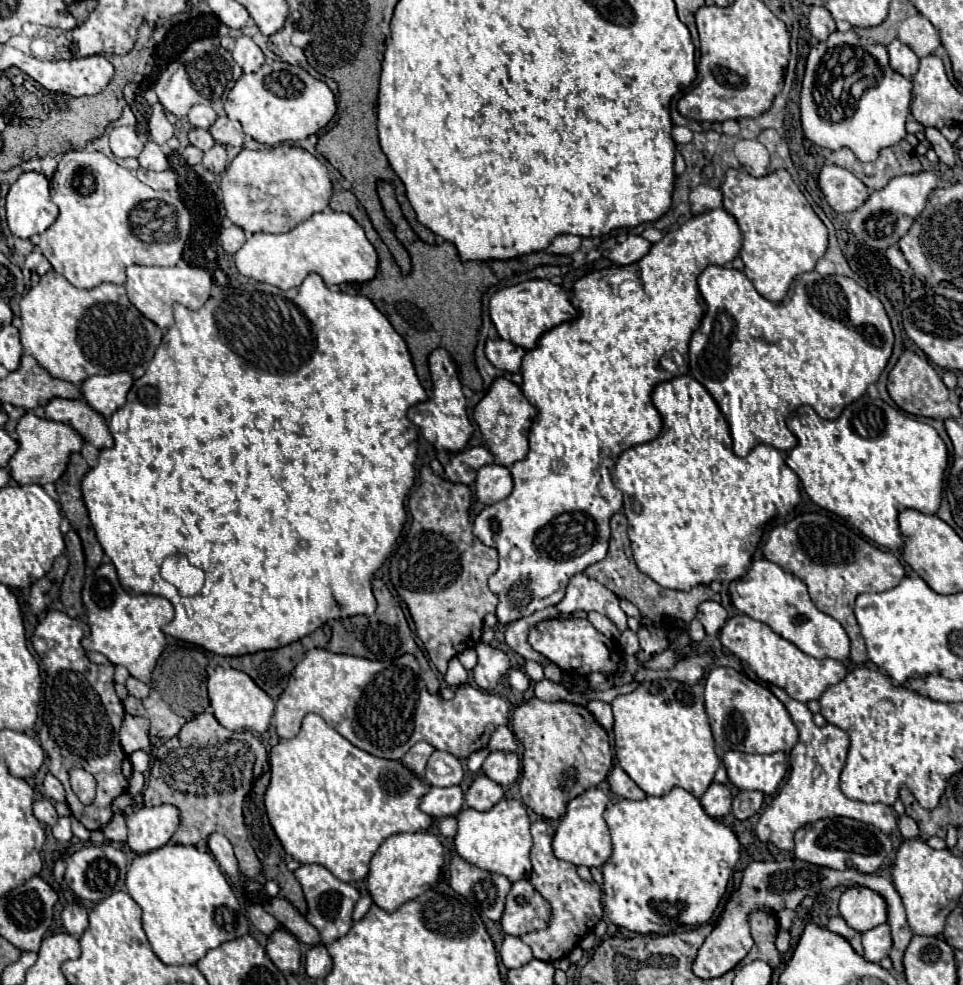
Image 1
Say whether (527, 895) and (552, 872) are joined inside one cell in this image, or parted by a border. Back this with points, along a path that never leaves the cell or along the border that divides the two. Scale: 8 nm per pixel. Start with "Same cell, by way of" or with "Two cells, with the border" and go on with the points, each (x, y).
Two cells, with the border (520, 938), (522, 935), (526, 935), (526, 933), (546, 929), (552, 918), (550, 902), (534, 889), (529, 878)

